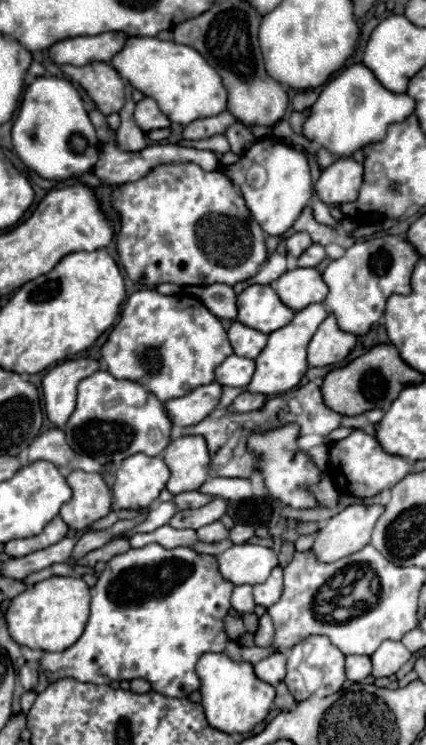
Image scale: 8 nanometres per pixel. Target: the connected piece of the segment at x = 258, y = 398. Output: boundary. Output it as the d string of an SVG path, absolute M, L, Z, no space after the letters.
M244 391L244 393L240 393L234 401L232 401L232 411L236 411L236 413L248 413L248 411L256 411L256 409L260 409L262 405L264 405L264 395L256 395L256 393L248 393L248 391Z

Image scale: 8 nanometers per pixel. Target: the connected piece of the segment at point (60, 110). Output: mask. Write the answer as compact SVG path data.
M38 77L26 87L18 117L12 127L12 145L22 163L48 181L66 181L92 171L100 143L88 119L80 93L66 79Z

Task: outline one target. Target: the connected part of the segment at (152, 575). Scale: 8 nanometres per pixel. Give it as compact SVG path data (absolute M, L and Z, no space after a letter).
M150 543L142 549L130 549L128 553L112 557L106 563L104 573L100 573L98 583L90 589L92 609L82 637L60 653L44 653L40 667L50 671L56 679L72 677L78 681L104 685L142 677L152 685L154 691L166 697L188 697L200 687L194 667L204 653L226 651L230 657L246 659L250 663L258 663L260 659L276 653L274 647L242 647L226 635L224 617L230 611L232 589L234 585L220 575L218 559L214 555L202 555L190 547L166 549L158 543Z

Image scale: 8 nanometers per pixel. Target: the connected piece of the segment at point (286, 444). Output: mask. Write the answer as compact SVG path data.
M284 425L262 435L252 433L248 437L248 447L260 455L258 471L262 473L264 483L274 499L296 509L314 509L320 507L320 503L316 503L316 497L308 489L320 481L322 473L304 451L296 449L296 439L298 439L298 425Z

